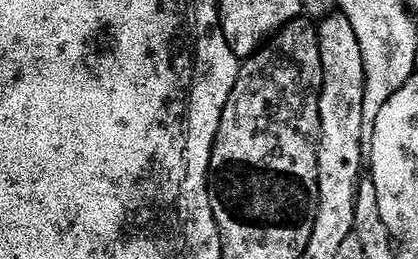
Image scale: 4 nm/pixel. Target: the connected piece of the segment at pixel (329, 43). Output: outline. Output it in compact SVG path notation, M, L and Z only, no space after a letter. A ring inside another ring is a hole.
M329 17L319 24L318 30L324 66L324 88L320 94L319 202L332 207L342 202L344 195L351 196L362 182L360 166L366 163L364 94L368 78L364 72L362 45L347 19ZM336 187L340 187L341 192L336 191Z

